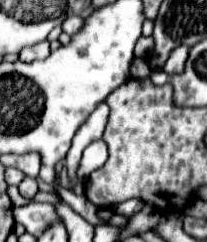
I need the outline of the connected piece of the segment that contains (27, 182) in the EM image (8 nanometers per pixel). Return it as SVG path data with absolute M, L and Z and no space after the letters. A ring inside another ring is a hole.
M23 178L23 182L19 184L19 192L23 198L33 198L37 194L37 190L39 190L37 180L33 180L33 178Z

